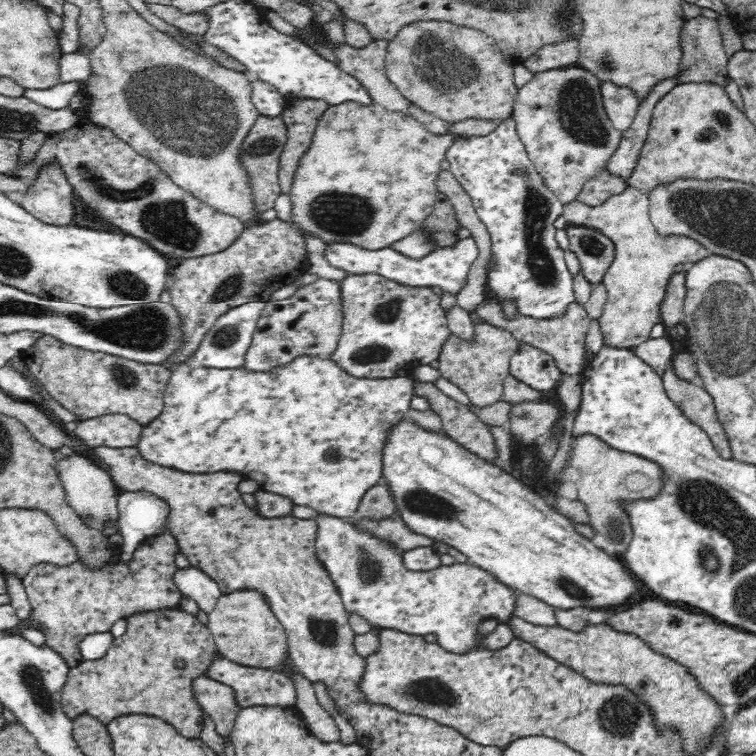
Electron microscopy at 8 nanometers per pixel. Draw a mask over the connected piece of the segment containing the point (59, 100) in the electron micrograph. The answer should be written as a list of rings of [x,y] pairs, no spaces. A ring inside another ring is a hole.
[[[66,82],[66,84],[56,84],[52,88],[44,88],[44,90],[26,88],[22,92],[22,96],[36,104],[46,106],[46,108],[60,110],[60,108],[66,108],[78,96],[80,90],[82,90],[82,82]]]

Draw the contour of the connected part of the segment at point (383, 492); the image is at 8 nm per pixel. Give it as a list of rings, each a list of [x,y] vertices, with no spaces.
[[[378,482],[366,494],[362,496],[360,508],[358,508],[358,518],[370,518],[370,520],[380,520],[388,518],[396,512],[394,498],[390,494],[390,486],[386,482]]]

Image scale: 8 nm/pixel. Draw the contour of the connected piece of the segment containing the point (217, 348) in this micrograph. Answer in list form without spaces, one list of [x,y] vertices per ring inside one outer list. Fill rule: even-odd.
[[[248,302],[244,306],[236,306],[220,316],[220,320],[206,332],[206,338],[196,348],[194,356],[200,366],[212,368],[212,370],[226,370],[226,368],[242,368],[246,362],[246,352],[254,340],[254,332],[258,330],[258,320],[262,316],[262,310],[268,302]]]

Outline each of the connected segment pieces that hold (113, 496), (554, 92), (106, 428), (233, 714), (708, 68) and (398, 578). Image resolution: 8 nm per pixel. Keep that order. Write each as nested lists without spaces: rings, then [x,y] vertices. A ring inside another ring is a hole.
[[[76,454],[74,458],[66,458],[64,462],[58,462],[58,474],[60,474],[62,486],[66,488],[66,502],[70,502],[70,506],[80,514],[80,518],[92,514],[94,526],[100,532],[108,520],[116,520],[116,526],[118,526],[118,506],[116,506],[118,486],[104,468],[100,468],[92,460]]]
[[[580,66],[546,70],[534,74],[534,78],[518,90],[514,102],[516,132],[538,174],[562,204],[578,198],[586,182],[608,164],[624,138],[624,132],[616,130],[608,120],[610,116],[602,102],[600,84],[602,80],[596,74]]]
[[[108,414],[92,420],[78,422],[76,436],[80,436],[88,446],[106,448],[136,448],[142,438],[142,424],[126,414]]]
[[[196,678],[194,680],[194,694],[200,706],[206,710],[208,718],[212,720],[218,736],[226,740],[226,744],[234,744],[234,724],[238,720],[238,712],[242,710],[236,702],[236,694],[232,686],[226,686],[214,678]]]
[[[694,16],[690,20],[686,20],[686,24],[682,26],[682,58],[678,64],[678,74],[674,76],[680,84],[688,84],[688,82],[712,82],[722,86],[722,90],[726,90],[728,84],[728,56],[726,56],[726,48],[722,42],[722,32],[718,32],[718,24],[716,20],[704,18],[704,16]]]
[[[294,506],[292,516],[302,518],[302,520],[314,520],[318,524],[318,534],[316,534],[316,554],[318,560],[324,564],[328,570],[332,582],[336,584],[342,602],[346,606],[346,612],[356,612],[364,616],[374,628],[380,630],[400,630],[404,634],[414,634],[414,636],[426,636],[426,634],[436,634],[436,644],[448,650],[450,654],[468,654],[472,650],[502,650],[506,648],[516,636],[510,626],[506,626],[508,618],[514,616],[514,604],[516,604],[516,594],[510,590],[506,584],[496,580],[496,576],[486,574],[486,570],[466,562],[466,564],[452,564],[452,566],[438,566],[434,570],[424,570],[424,572],[414,572],[408,570],[402,562],[402,550],[392,548],[388,542],[382,542],[370,534],[360,532],[354,528],[348,520],[332,518],[326,514],[318,514],[316,510],[308,506]],[[482,620],[496,620],[498,626],[488,632],[486,636],[478,634],[478,624]]]

